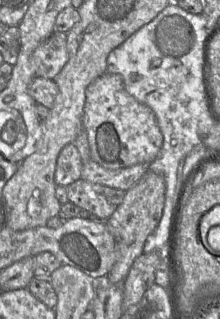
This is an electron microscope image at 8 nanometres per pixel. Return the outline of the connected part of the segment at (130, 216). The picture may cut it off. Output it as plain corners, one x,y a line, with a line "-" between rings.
148,169
141,179
126,191
123,202
106,221
116,243
116,261
106,275
115,285
122,285
134,261
143,254
148,236
157,228
165,202
165,180
162,175

